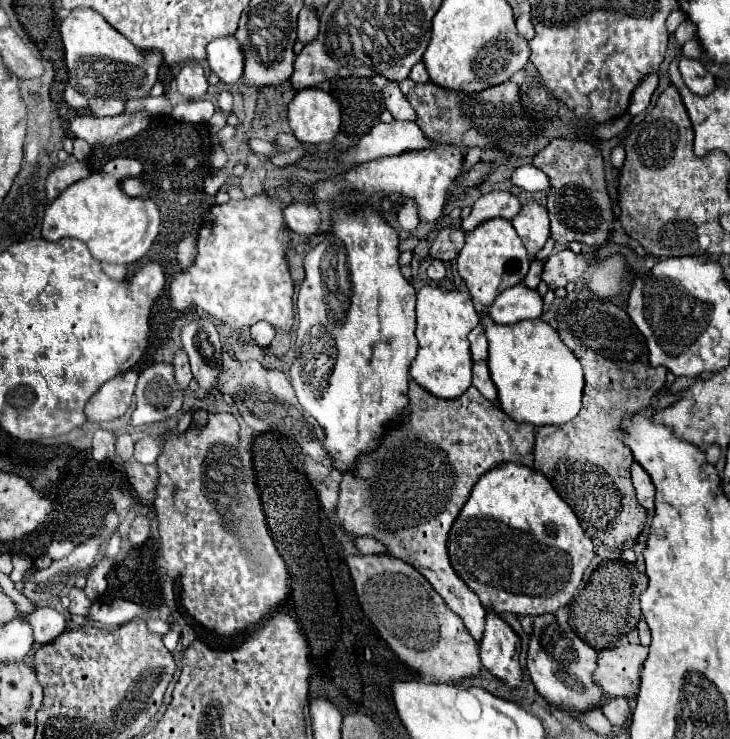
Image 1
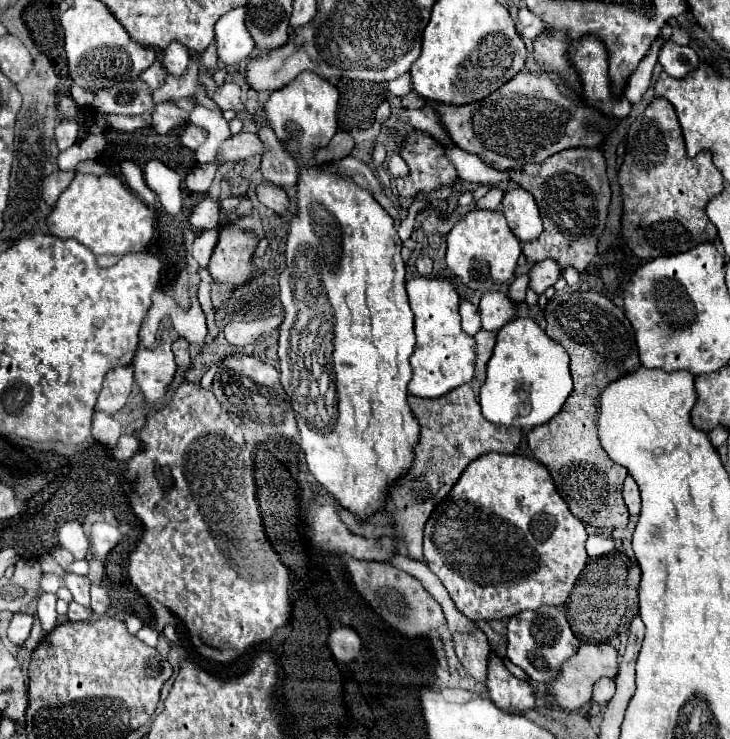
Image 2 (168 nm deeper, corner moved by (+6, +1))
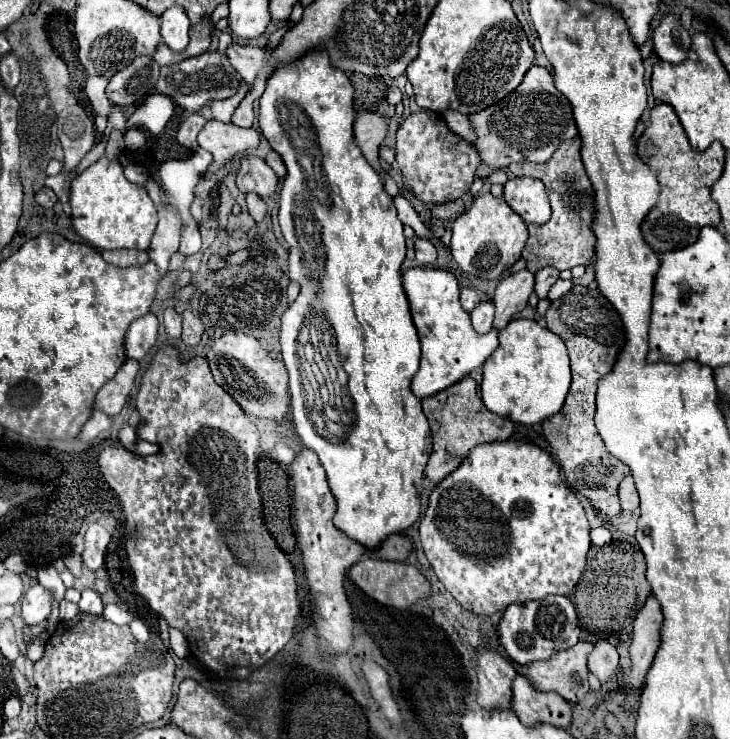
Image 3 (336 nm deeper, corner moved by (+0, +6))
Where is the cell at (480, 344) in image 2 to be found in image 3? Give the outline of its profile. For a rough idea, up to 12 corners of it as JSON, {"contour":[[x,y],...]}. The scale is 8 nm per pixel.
{"contour":[[509,274],[493,294],[493,326],[501,330],[527,306],[535,276]]}

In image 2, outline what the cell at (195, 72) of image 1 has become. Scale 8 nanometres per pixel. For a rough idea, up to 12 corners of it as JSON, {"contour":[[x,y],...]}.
{"contour":[[171,43],[163,51],[165,69],[181,77],[189,67],[189,49]]}

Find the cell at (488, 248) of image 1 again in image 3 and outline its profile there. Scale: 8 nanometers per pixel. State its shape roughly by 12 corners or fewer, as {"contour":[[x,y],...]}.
{"contour":[[481,194],[449,248],[467,274],[499,280],[521,258],[525,220]]}

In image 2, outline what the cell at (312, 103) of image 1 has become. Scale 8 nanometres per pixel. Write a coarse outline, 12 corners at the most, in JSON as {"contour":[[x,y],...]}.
{"contour":[[339,91],[265,103],[303,165],[281,383],[359,519],[413,461],[413,311],[391,215],[317,171]]}

